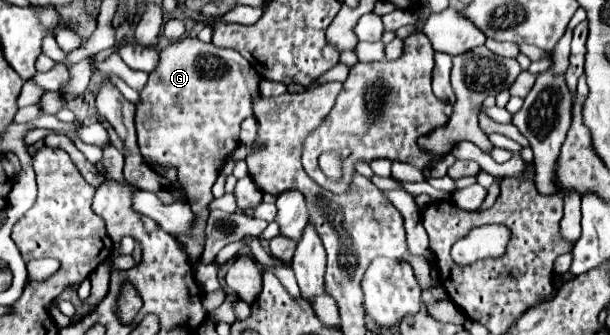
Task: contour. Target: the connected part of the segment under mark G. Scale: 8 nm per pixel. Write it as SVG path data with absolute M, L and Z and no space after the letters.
M185 36L163 48L159 68L149 74L149 82L141 92L141 104L137 104L135 112L139 150L147 160L163 168L177 168L177 180L185 188L187 202L197 216L191 238L177 236L177 242L191 260L195 260L205 246L207 204L213 200L211 186L219 176L223 158L239 144L241 122L253 116L251 98L257 92L259 76L249 60L237 50L205 44L197 36Z

